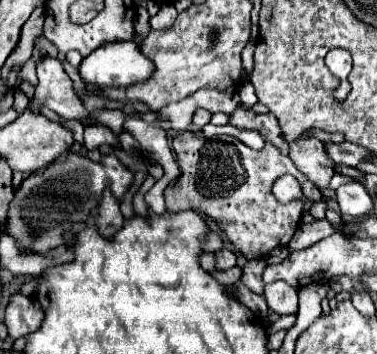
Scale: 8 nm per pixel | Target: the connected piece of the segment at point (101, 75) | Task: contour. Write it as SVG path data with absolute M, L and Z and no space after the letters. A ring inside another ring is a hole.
M113 41L109 45L101 45L91 55L83 57L79 65L79 75L89 85L99 87L129 87L141 81L149 81L153 75L153 61L141 53L139 43L135 41Z

